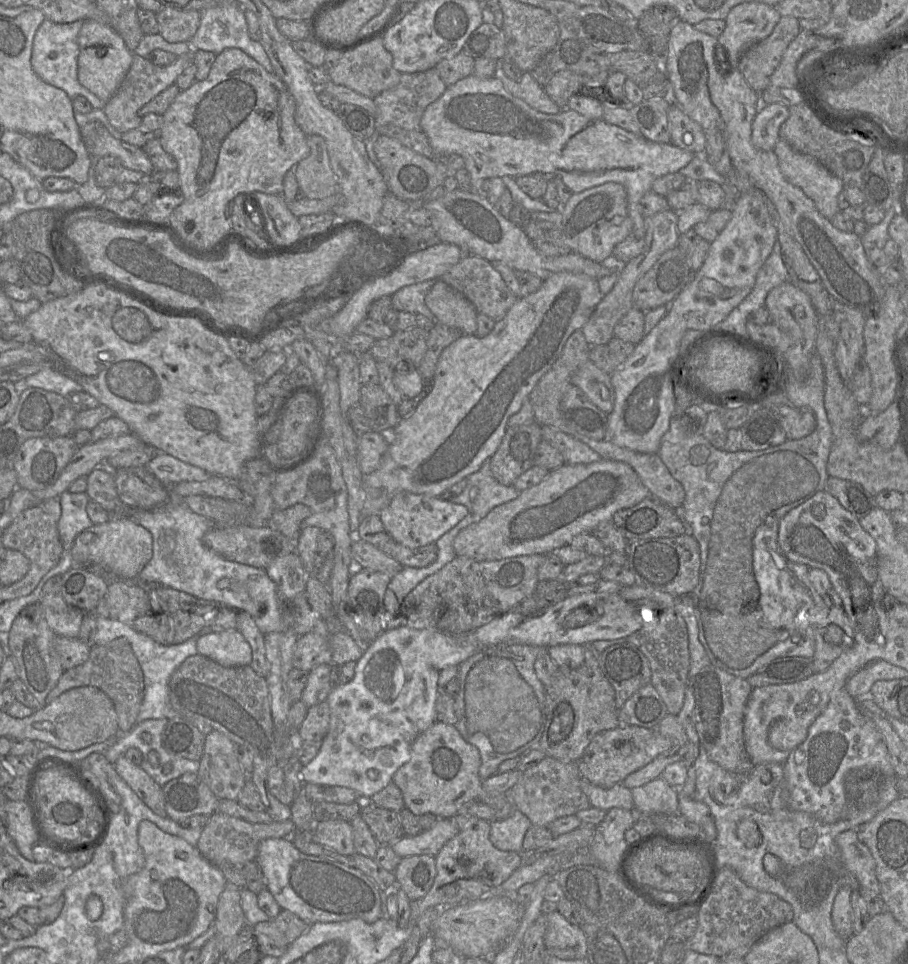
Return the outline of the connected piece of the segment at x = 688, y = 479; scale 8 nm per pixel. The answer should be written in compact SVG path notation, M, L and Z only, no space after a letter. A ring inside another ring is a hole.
M673 414L670 419L669 429L661 438L657 455L663 461L671 475L684 488L684 502L680 507L675 509L688 527L688 532L696 539L699 545L701 581L704 580L713 512L722 488L738 468L764 454L763 452L768 451L764 449L760 451L739 450L736 452L727 452L717 449L702 434L692 435L684 432L680 416Z

